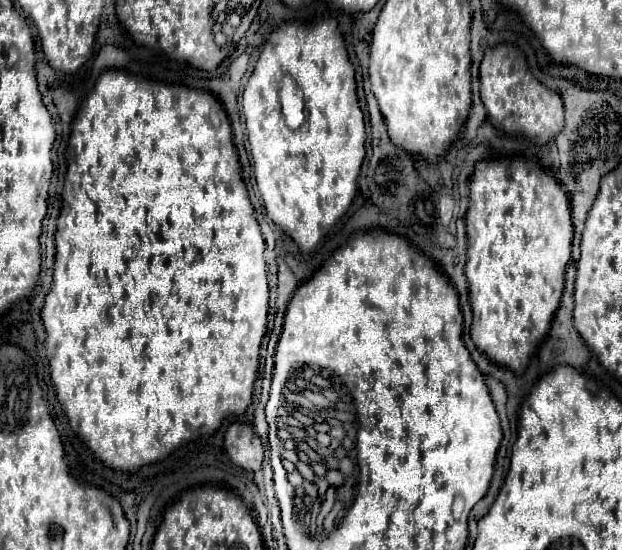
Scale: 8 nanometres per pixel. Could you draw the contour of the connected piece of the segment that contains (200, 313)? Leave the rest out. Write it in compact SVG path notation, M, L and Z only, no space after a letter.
M106 71L96 81L94 91L85 98L72 123L66 161L68 171L56 231L54 283L42 307L50 379L70 427L92 451L92 455L114 471L132 473L144 465L166 459L180 445L190 443L204 433L218 431L222 419L228 415L246 413L252 403L254 381L260 367L260 345L268 321L268 277L264 261L266 241L252 213L252 203L240 175L228 115L214 93L178 85L158 85L126 71Z

